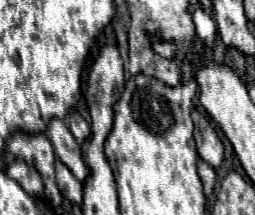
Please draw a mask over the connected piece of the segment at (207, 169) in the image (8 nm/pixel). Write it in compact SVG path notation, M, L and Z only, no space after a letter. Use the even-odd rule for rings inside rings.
M199 160L199 176L203 180L203 188L205 188L207 198L211 198L213 188L215 188L215 170L209 164L205 164L203 160Z

